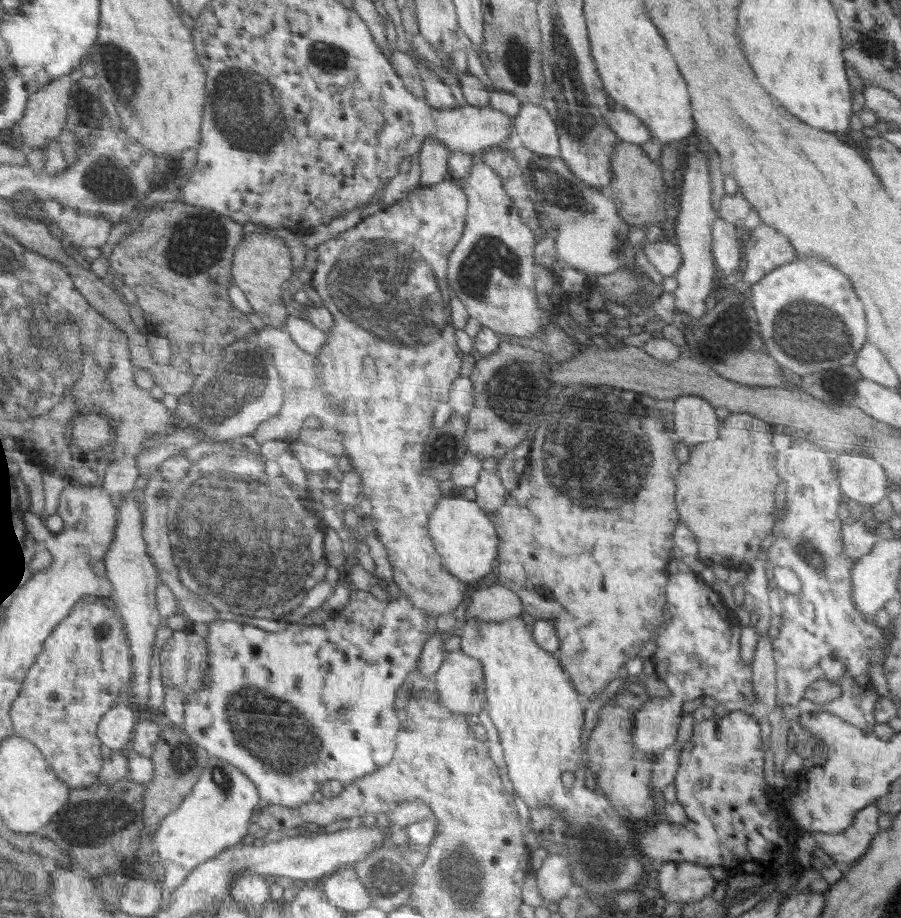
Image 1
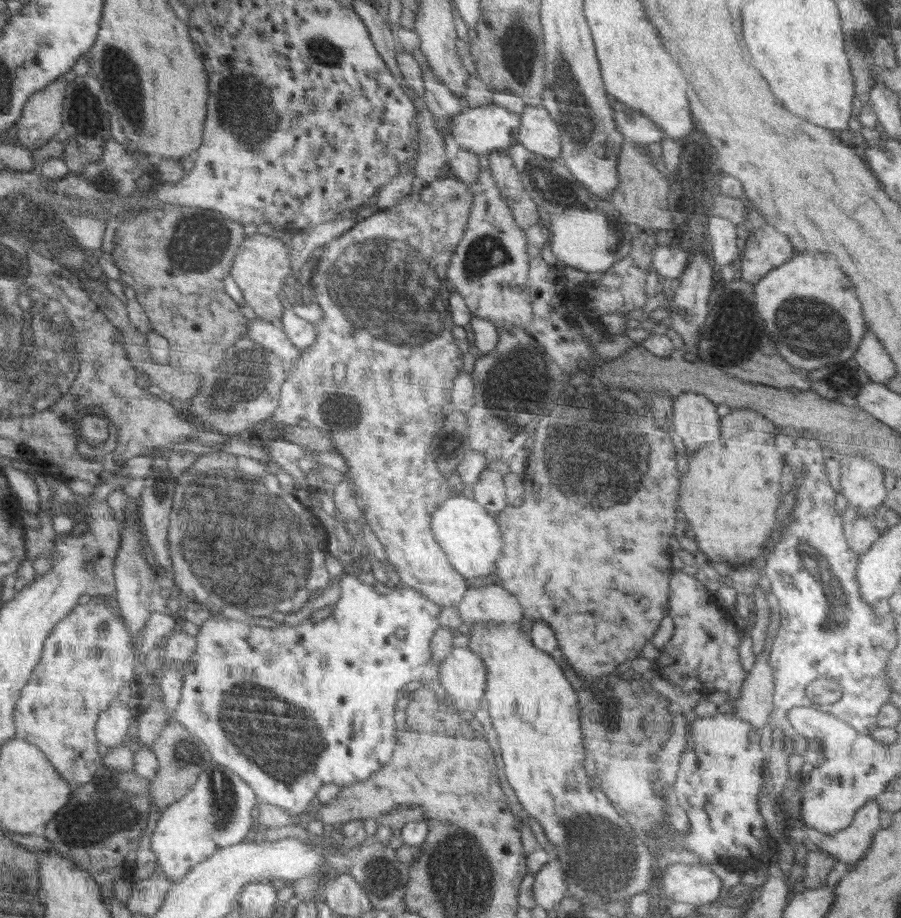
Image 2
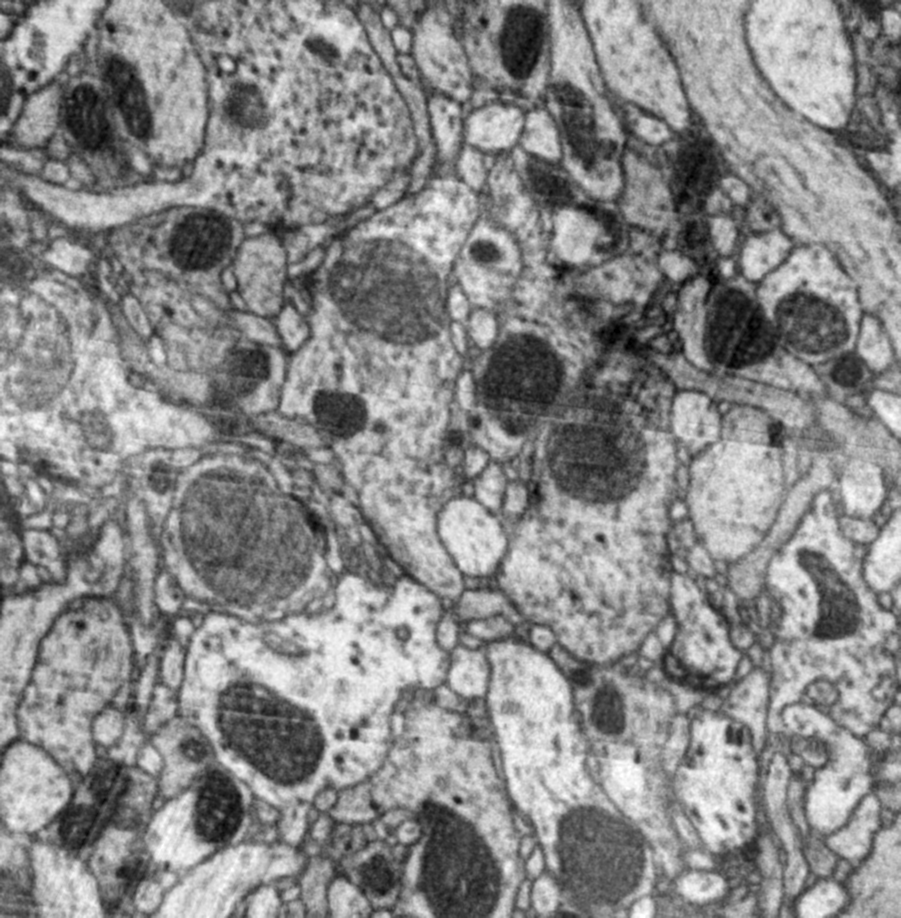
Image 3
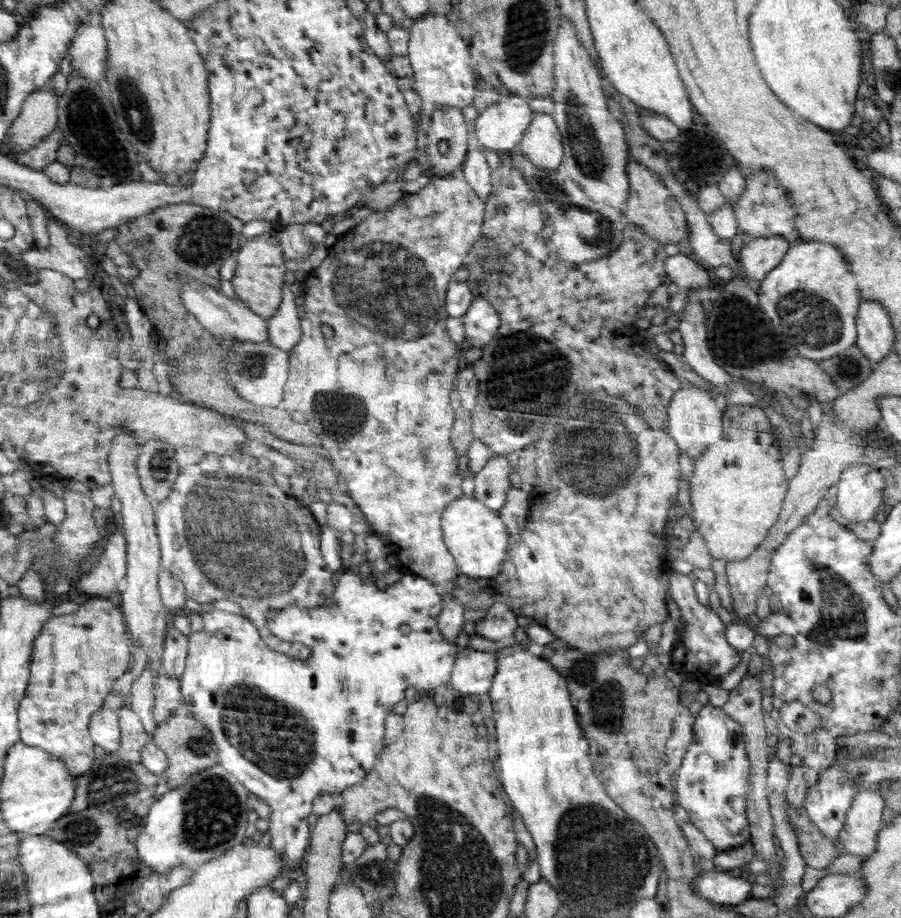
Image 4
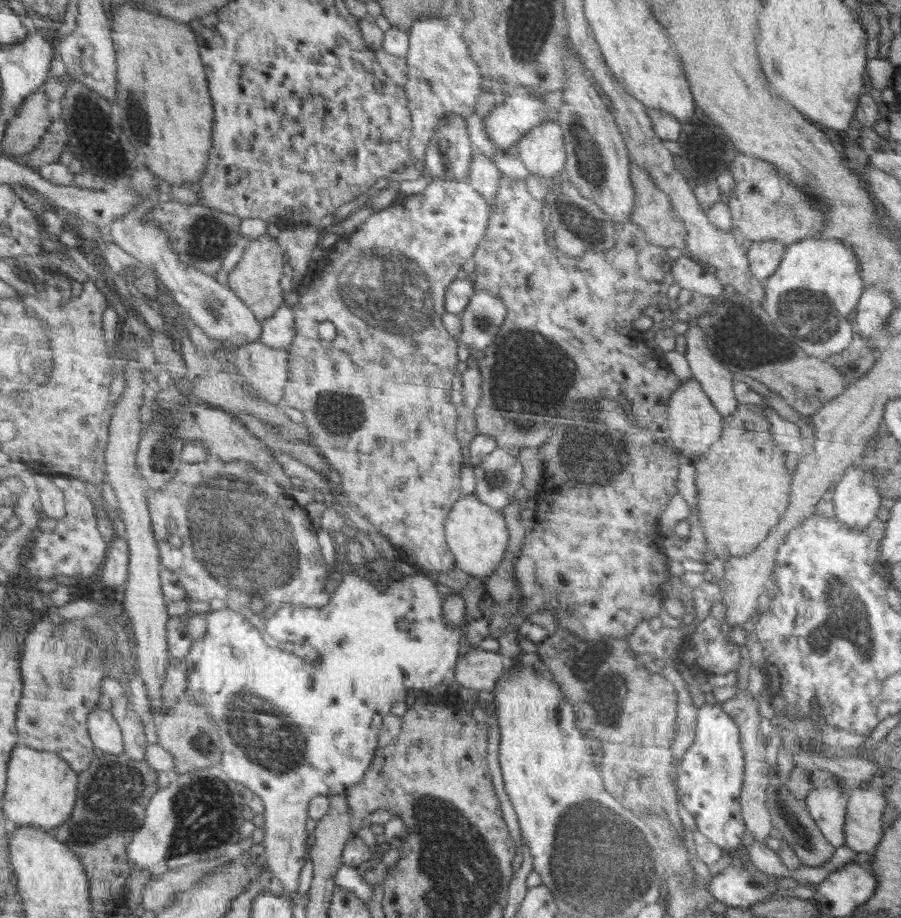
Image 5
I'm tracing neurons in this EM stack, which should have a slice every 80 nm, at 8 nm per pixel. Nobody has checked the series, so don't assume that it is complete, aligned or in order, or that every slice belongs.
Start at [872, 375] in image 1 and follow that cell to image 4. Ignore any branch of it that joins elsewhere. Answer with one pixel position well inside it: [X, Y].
[875, 335]

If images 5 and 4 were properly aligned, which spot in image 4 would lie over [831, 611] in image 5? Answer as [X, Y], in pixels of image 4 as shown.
[831, 611]

